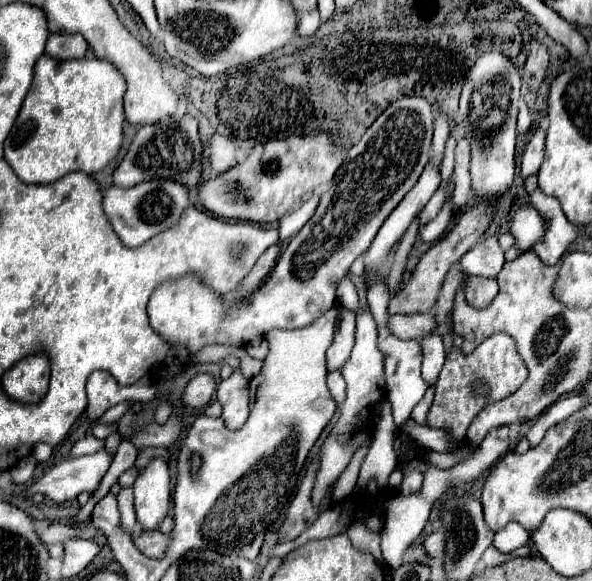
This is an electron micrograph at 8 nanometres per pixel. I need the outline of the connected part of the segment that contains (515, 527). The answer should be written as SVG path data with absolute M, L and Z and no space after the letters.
M516 522L504 526L500 532L494 534L494 546L500 552L514 552L516 548L524 546L530 540L530 534Z

